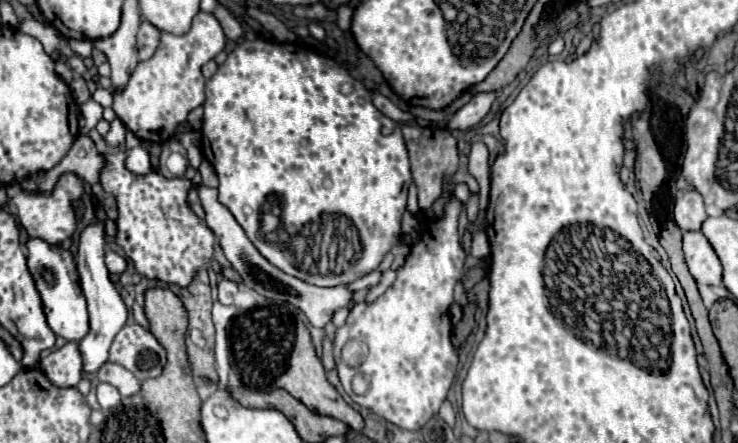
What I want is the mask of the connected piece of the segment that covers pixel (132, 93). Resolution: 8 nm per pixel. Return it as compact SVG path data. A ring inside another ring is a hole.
M199 12L193 18L193 26L191 26L191 30L187 34L177 36L177 34L161 32L161 42L159 42L155 54L149 60L137 64L135 72L129 78L127 88L121 94L113 94L113 98L115 98L115 102L113 102L115 114L141 140L149 140L149 142L165 142L165 140L169 140L171 136L175 136L175 128L181 122L185 122L187 114L193 108L203 106L203 102L205 102L205 92L203 92L205 78L201 74L201 66L205 62L209 62L211 58L215 58L223 50L223 46L225 46L223 28L221 28L219 20L213 14L209 14L209 12Z

